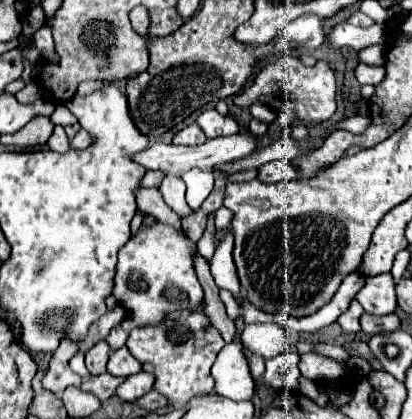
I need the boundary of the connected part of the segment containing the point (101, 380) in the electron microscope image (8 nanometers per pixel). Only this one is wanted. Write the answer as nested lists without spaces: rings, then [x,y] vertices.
[[[103,373],[103,375],[97,375],[97,377],[89,377],[87,381],[83,381],[81,389],[83,391],[89,391],[89,393],[95,393],[101,401],[107,401],[109,397],[115,395],[117,387],[125,381],[125,377],[115,377],[111,373]]]

